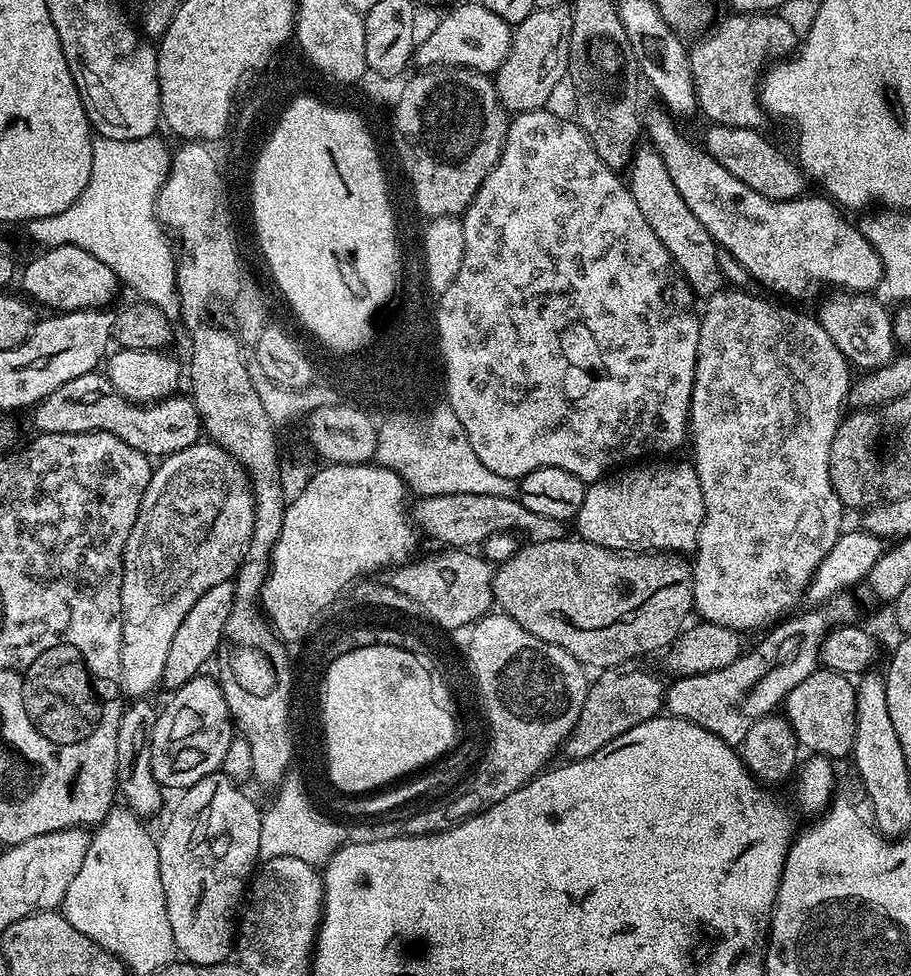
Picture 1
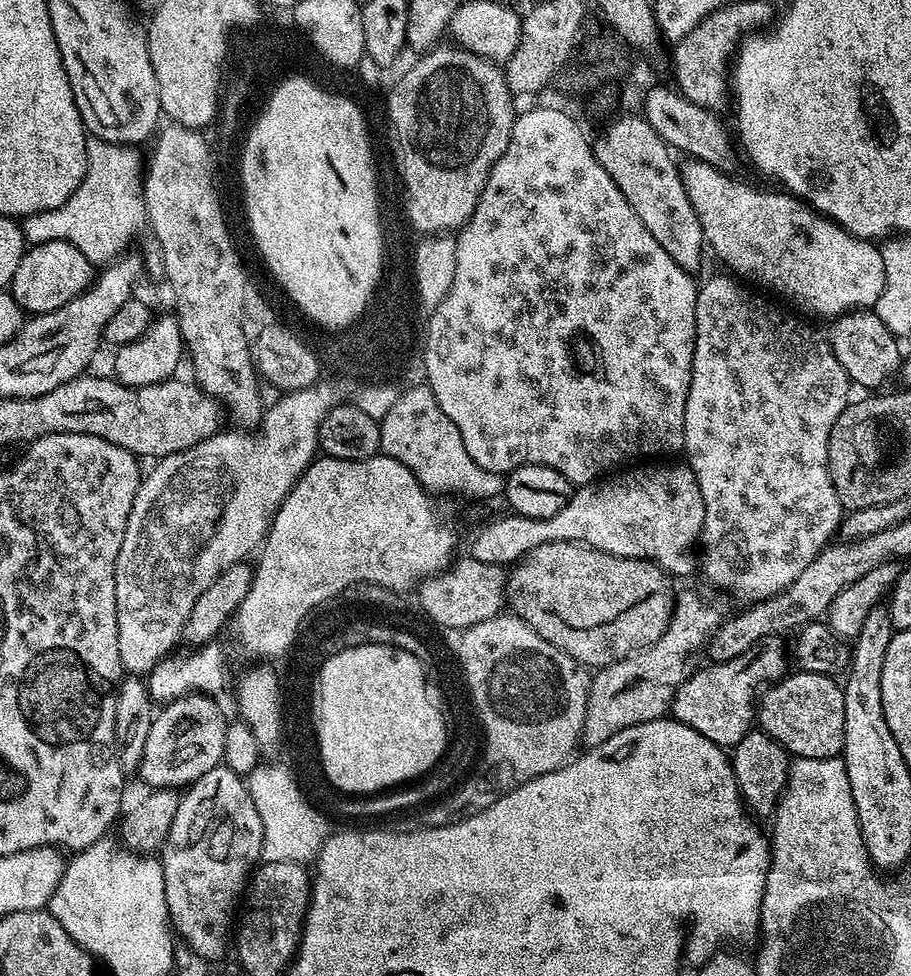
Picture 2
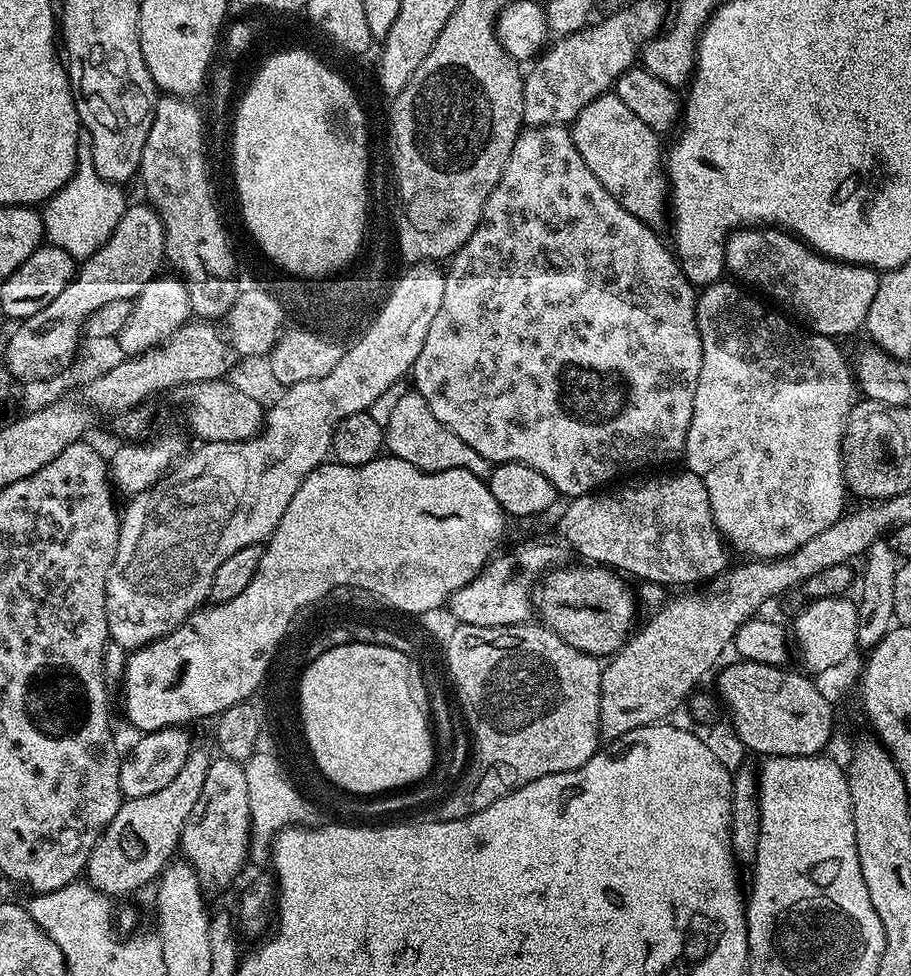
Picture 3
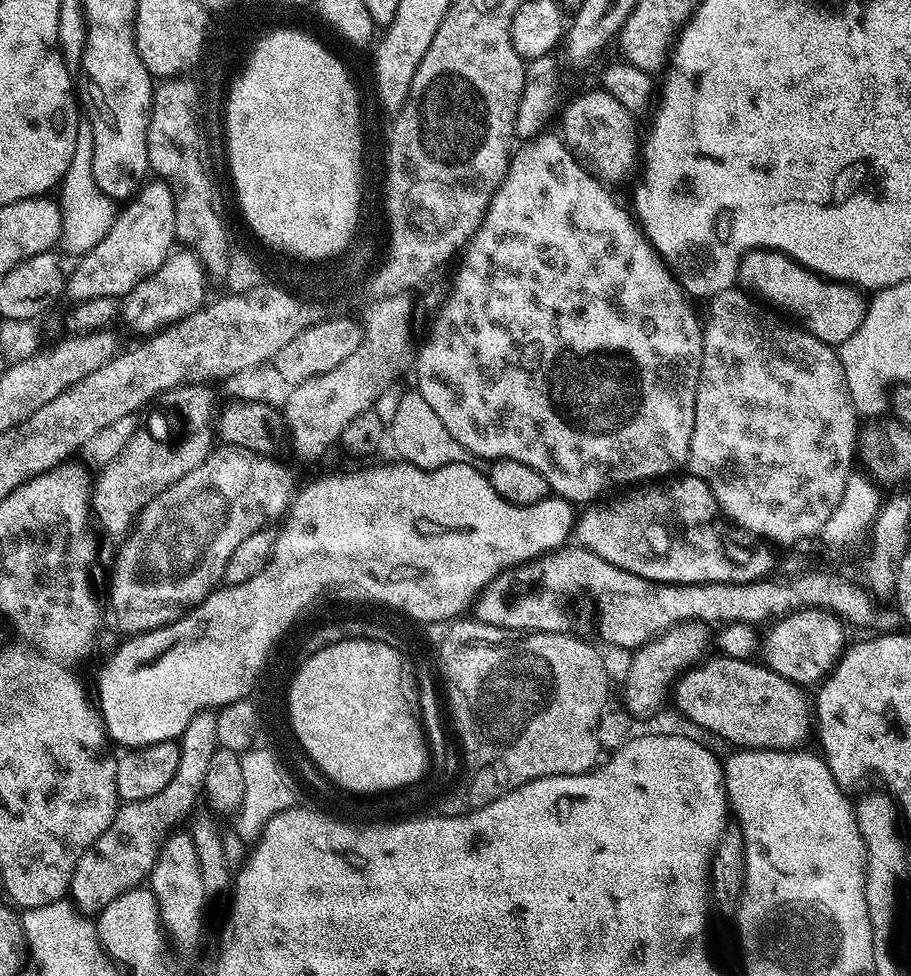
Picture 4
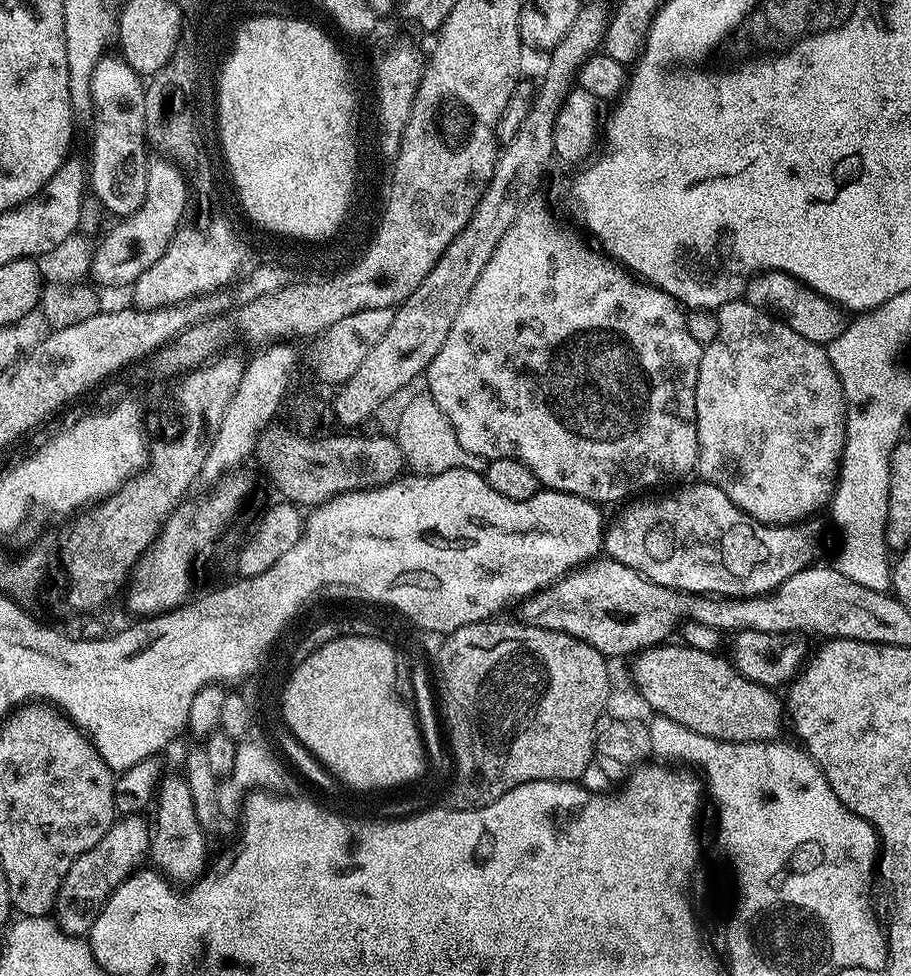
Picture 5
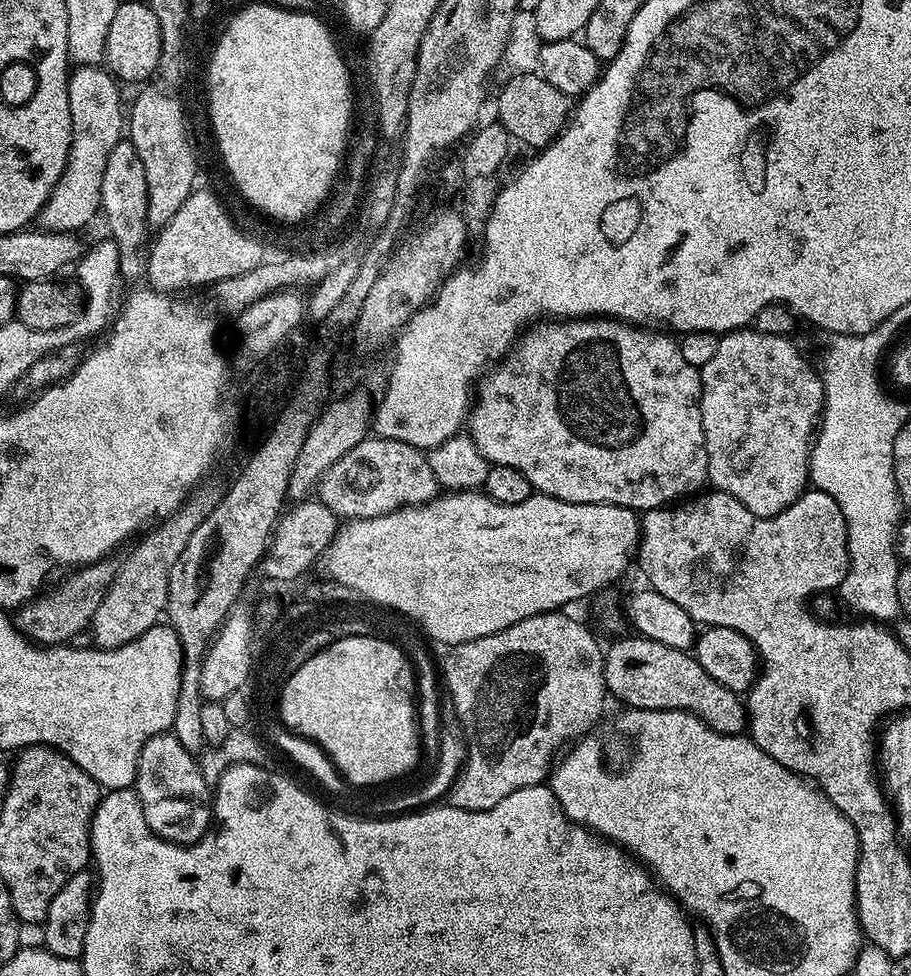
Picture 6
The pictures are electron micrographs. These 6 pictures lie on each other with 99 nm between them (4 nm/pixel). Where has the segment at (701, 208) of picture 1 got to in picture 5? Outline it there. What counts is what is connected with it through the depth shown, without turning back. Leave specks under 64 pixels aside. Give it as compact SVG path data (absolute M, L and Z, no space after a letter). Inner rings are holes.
M771 271L753 277L746 290L746 299L755 308L761 308L769 316L783 320L786 326L790 326L790 330L795 330L797 334L802 334L802 338L815 344L827 346L830 342L834 342L834 338L842 334L846 323L845 313L831 300L813 291L812 288L804 287L799 280L784 272Z

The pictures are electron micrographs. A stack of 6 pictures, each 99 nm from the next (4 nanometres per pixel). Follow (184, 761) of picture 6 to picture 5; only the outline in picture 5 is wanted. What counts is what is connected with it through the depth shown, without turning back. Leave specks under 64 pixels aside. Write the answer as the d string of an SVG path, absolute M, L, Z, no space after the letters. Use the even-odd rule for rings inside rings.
M180 774L166 777L156 792L156 817L151 817L150 820L151 863L167 873L173 881L195 881L206 872L204 863L208 860L207 838L209 837L195 813L190 786L187 785L185 777Z

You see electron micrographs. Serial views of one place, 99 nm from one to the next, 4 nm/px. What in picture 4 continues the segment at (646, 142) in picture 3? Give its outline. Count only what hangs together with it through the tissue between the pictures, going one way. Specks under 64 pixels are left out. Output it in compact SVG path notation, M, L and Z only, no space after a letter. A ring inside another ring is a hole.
M595 90L596 92L584 92L581 96L576 96L572 101L569 102L568 105L564 108L564 117L560 120L560 129L558 129L559 135L562 137L564 141L564 145L567 146L568 149L572 152L572 157L575 160L579 160L581 164L584 165L585 168L588 169L589 172L595 174L601 181L609 182L608 180L620 180L624 175L627 174L628 171L632 168L632 147L637 147L638 140L636 136L636 126L632 122L634 120L633 113L627 112L625 108L622 106L622 102L618 102L614 98L610 98L610 94L606 94L602 90Z

